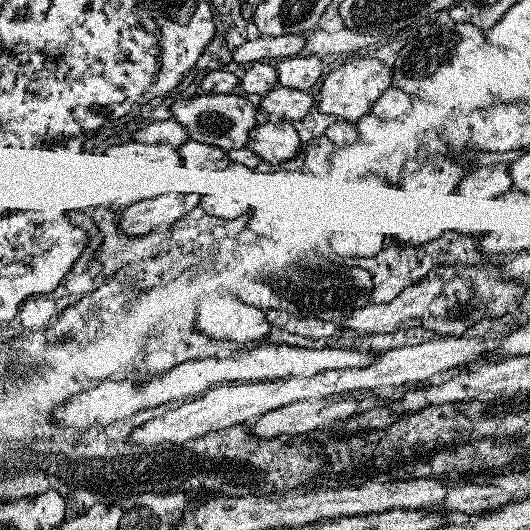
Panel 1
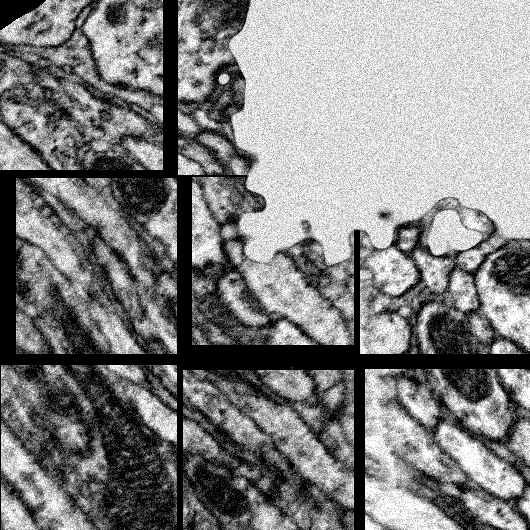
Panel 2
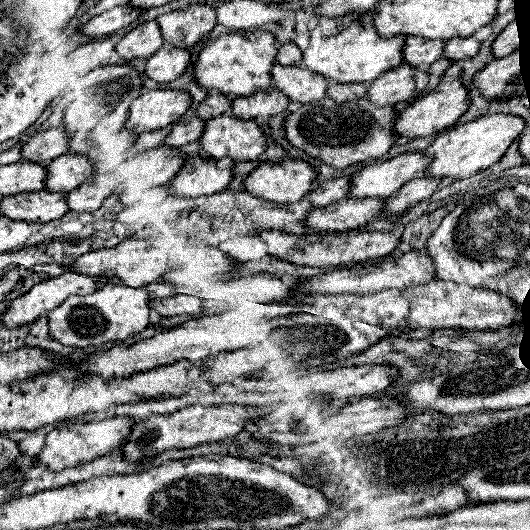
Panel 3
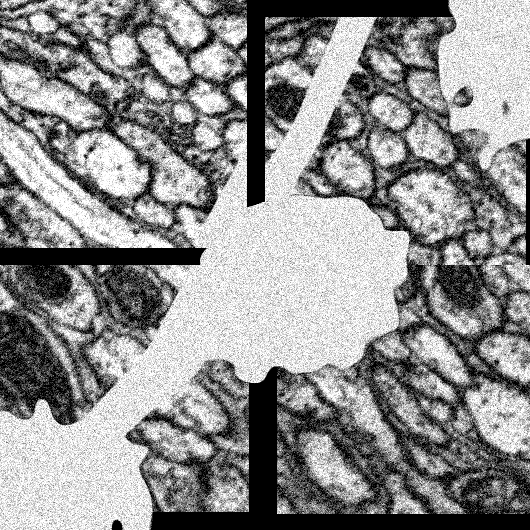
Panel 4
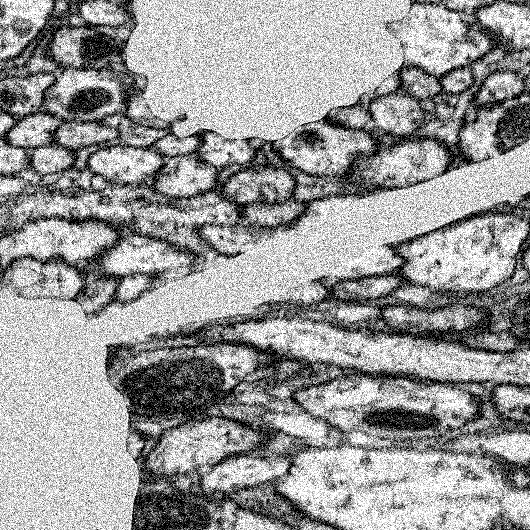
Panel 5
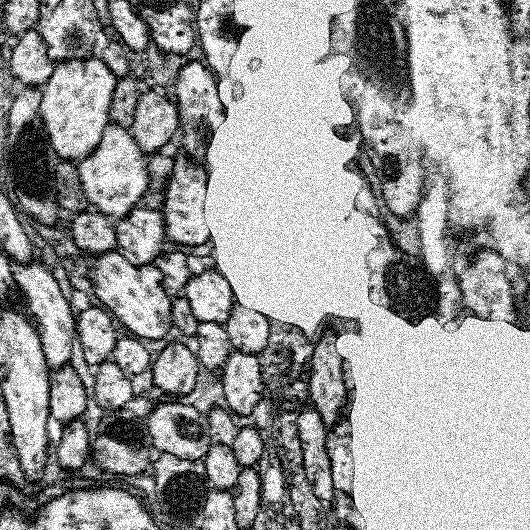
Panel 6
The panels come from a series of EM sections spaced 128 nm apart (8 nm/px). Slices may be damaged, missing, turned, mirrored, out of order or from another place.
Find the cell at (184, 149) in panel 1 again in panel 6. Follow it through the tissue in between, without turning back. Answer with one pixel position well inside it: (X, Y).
(222, 467)

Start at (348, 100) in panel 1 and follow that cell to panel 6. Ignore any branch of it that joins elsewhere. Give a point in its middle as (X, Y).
(133, 292)

